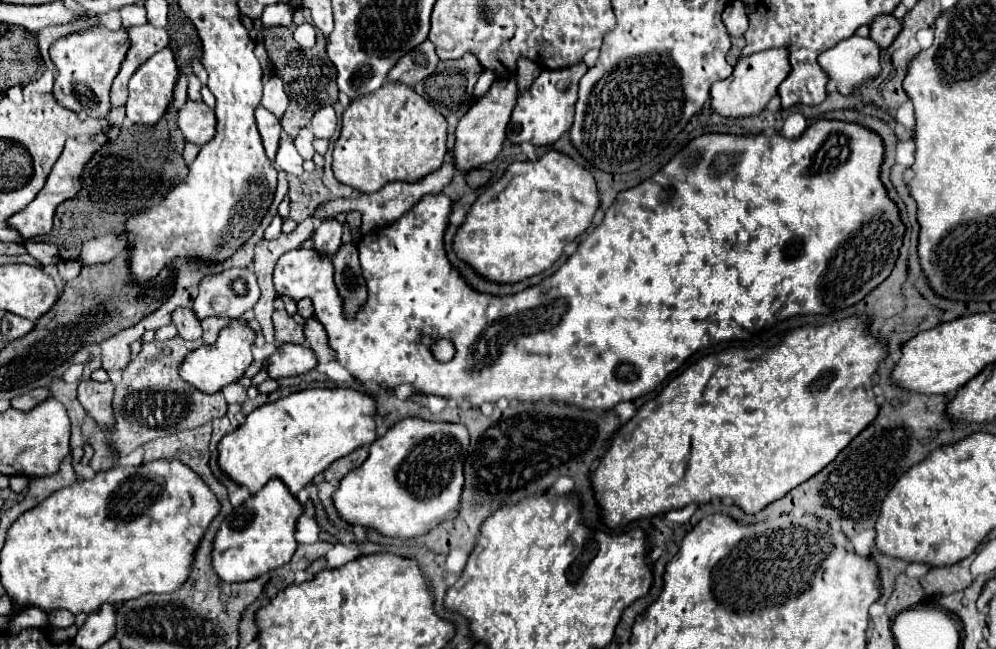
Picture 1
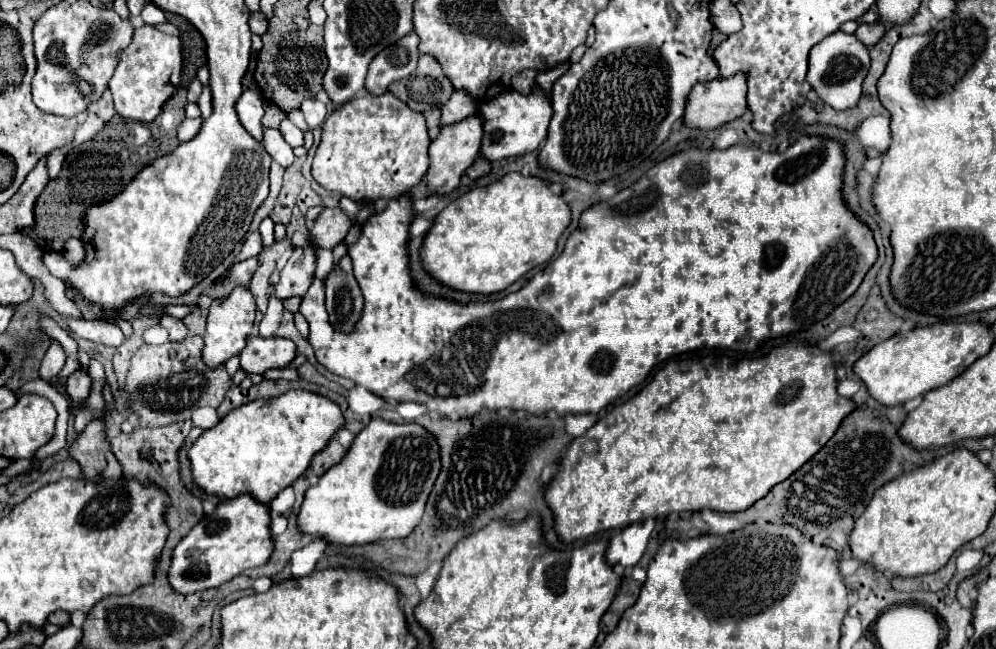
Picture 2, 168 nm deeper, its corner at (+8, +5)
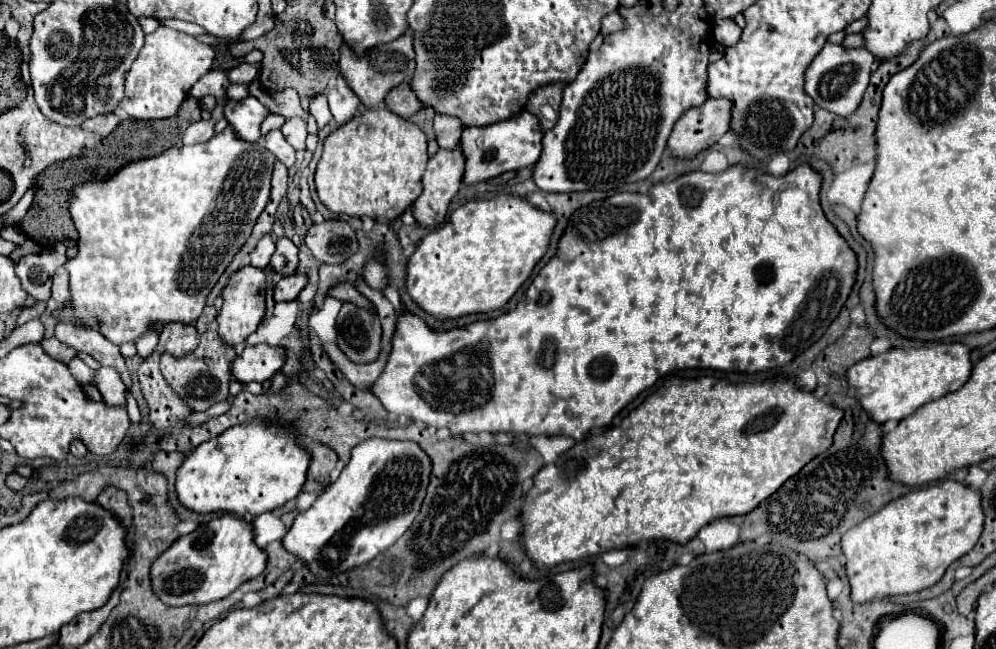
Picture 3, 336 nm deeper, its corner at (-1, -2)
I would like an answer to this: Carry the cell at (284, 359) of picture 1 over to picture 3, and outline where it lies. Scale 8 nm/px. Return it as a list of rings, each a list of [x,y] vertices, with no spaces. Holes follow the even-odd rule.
[[[265,343],[245,347],[241,355],[237,355],[231,363],[231,373],[243,385],[251,381],[267,381],[271,375],[279,373],[285,363],[285,349],[271,347]]]

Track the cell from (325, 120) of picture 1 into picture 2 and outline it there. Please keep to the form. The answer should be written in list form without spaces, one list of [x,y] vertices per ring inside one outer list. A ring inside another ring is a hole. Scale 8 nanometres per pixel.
[[[310,98],[310,100],[302,102],[300,110],[304,112],[304,118],[306,118],[306,124],[310,126],[310,130],[322,126],[326,120],[326,104],[318,98]]]

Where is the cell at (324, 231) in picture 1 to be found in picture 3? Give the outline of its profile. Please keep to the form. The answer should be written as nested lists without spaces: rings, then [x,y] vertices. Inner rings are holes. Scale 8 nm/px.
[[[291,275],[291,277],[283,277],[279,283],[275,283],[273,289],[273,299],[279,301],[293,301],[297,299],[297,295],[301,293],[301,289],[305,287],[307,277],[305,275]]]

